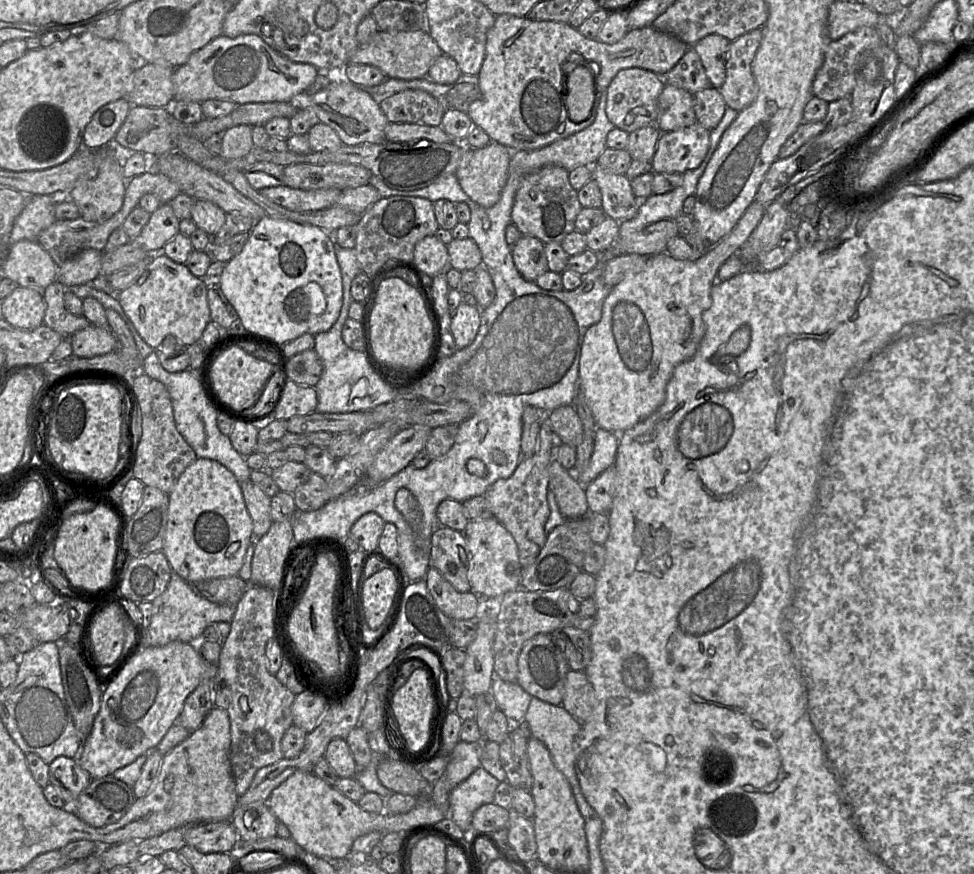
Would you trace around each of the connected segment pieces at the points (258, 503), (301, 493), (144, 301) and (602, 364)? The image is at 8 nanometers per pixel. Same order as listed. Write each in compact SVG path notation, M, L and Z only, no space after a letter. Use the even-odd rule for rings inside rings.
M251 479L241 481L240 487L253 522L253 533L256 537L262 537L273 523L270 515L271 497Z
M311 473L308 479L292 493L296 509L302 512L318 510L330 500L327 480Z
M157 253L150 258L143 273L117 297L141 338L155 349L167 336L175 337L185 346L200 339L211 321L207 290L202 278L194 276L185 264Z
M753 201L733 229L696 260L681 260L667 252L651 255L645 268L616 284L604 300L599 322L591 325L583 339L579 385L597 427L621 433L644 420L664 402L666 387L676 366L691 359L705 335L702 314L712 304L711 288L724 261L737 253L762 219L766 205Z

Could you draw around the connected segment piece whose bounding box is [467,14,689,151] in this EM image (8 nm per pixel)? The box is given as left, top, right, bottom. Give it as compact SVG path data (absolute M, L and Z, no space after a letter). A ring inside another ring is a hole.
M512 14L495 16L495 23L487 32L485 58L478 73L480 94L470 104L467 114L474 125L489 135L491 141L504 145L511 151L539 149L587 128L596 118L601 93L607 91L612 79L620 70L642 68L662 77L678 63L689 48L676 37L658 31L652 26L630 29L620 41L605 44L598 39L587 39L568 23L533 20L528 16ZM591 62L597 63L600 68L595 101L589 117L576 123L569 118L565 105L566 75L580 63L587 66L586 63L591 65Z

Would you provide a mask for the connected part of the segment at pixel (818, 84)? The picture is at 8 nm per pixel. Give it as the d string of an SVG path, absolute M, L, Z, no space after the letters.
M866 26L849 32L837 40L831 40L826 48L823 64L813 80L813 95L828 103L851 96L855 87L855 69L858 55L868 48L874 48L881 44L883 43L876 28Z

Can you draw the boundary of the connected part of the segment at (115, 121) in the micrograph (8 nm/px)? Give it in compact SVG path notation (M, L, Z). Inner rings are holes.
M121 98L99 108L86 125L82 139L83 147L100 149L110 145L131 107L127 98Z

